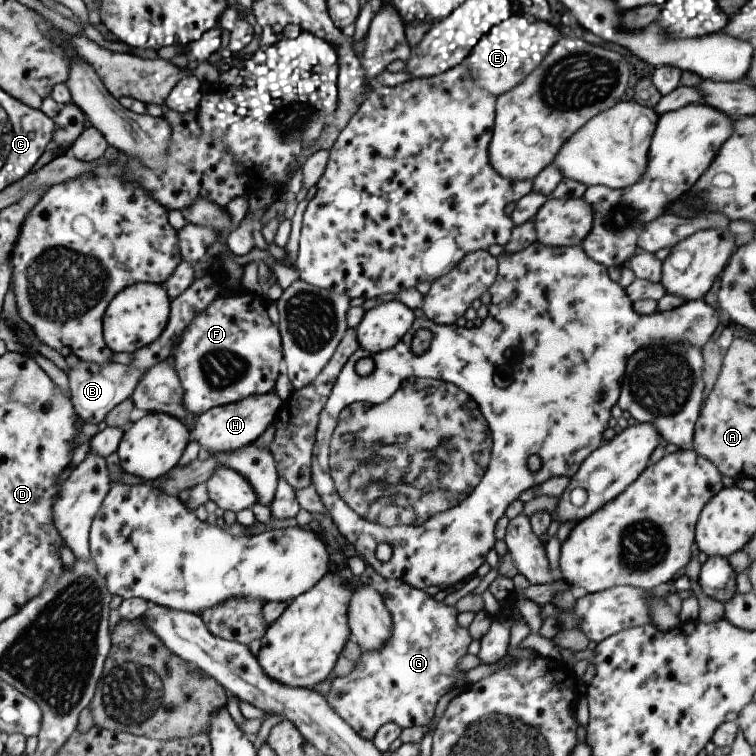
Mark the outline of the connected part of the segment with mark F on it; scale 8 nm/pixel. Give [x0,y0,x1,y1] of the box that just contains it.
[172,291,283,416]

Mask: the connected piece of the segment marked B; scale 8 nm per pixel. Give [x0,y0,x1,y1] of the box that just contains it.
[67,361,148,425]

